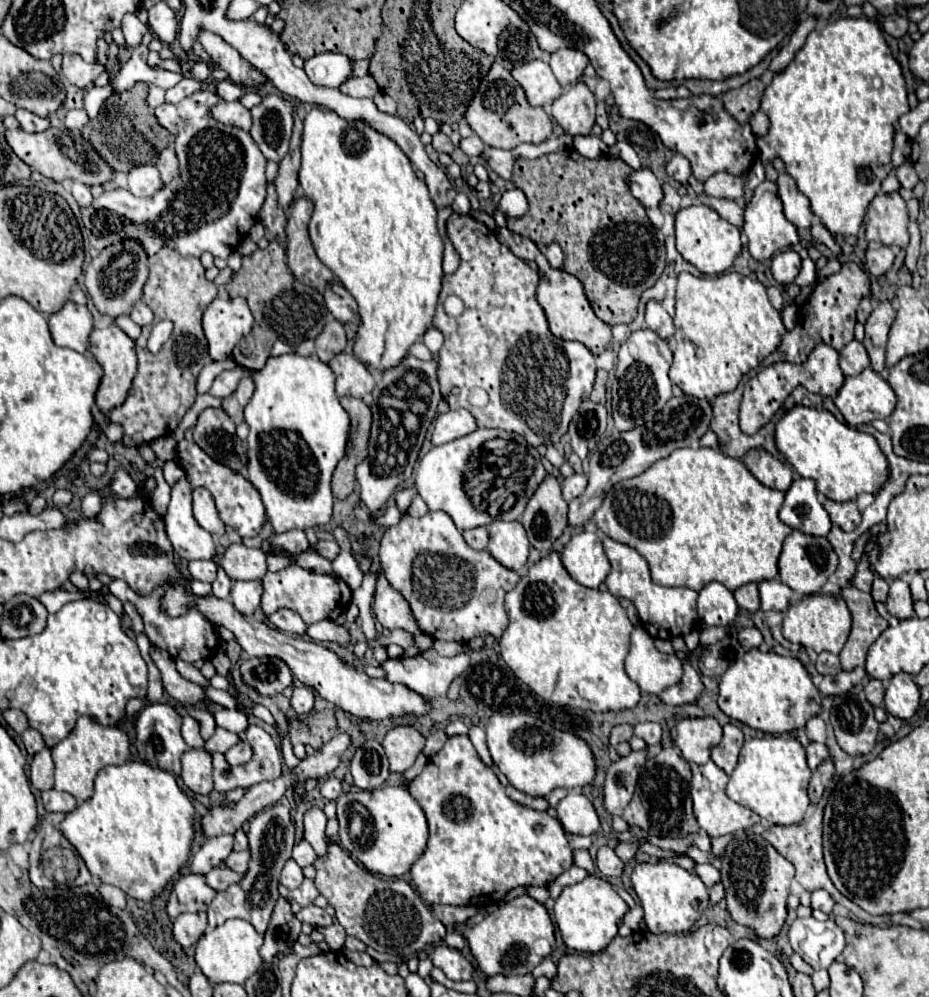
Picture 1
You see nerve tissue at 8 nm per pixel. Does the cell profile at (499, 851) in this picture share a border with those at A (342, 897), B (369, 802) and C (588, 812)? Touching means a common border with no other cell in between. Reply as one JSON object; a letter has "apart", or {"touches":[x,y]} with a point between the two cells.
{"A":{"touches":[419,895]},"B":{"touches":[427,827]},"C":{"touches":[561,825]}}

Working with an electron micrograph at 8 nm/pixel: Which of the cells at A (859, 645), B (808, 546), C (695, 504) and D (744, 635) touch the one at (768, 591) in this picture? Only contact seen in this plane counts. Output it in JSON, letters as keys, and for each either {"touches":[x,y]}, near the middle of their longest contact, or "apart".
{"A":"apart","B":{"touches":[787,585]},"C":{"touches":[767,579]},"D":"apart"}

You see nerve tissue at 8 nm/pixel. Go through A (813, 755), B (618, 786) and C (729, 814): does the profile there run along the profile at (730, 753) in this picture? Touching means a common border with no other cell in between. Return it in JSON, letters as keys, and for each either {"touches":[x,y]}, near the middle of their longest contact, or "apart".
{"A":"apart","B":"apart","C":{"touches":[718,767]}}

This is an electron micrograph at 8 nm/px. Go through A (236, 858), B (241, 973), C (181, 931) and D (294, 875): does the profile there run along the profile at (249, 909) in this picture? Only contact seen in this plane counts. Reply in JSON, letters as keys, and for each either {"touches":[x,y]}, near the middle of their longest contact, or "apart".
{"A":{"touches":[250,858]},"B":{"touches":[240,919]},"C":{"touches":[207,919]},"D":{"touches":[282,868]}}

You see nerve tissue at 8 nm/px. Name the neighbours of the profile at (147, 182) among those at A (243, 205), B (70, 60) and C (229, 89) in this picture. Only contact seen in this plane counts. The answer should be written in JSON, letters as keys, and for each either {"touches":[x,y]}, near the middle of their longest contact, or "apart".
{"A":{"touches":[143,196]},"B":"apart","C":"apart"}

